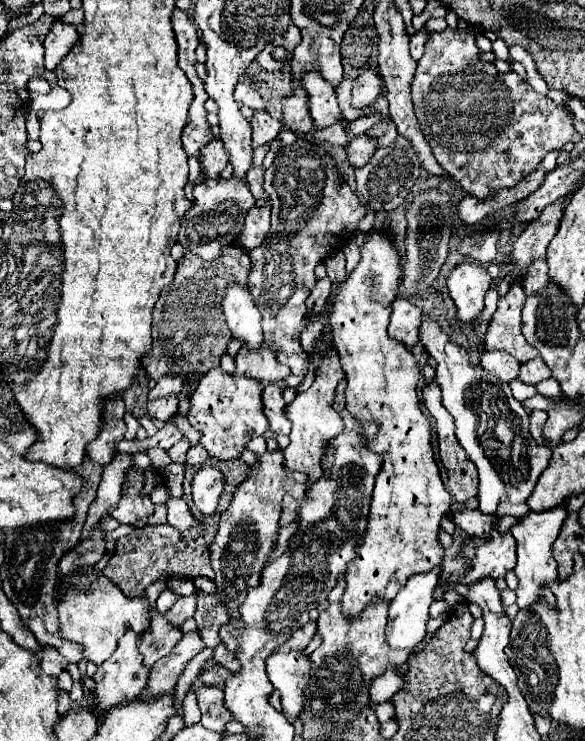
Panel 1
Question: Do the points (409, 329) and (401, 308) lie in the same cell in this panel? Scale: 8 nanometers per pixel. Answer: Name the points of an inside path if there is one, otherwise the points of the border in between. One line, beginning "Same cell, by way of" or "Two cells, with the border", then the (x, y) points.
Same cell, by way of (406, 322)

